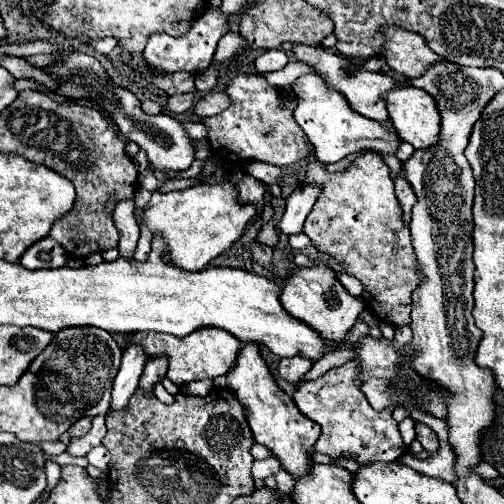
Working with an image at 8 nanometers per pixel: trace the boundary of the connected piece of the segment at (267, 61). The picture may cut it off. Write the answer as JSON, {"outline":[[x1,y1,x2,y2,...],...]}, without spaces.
{"outline":[[279,48,279,50,263,52,263,54,255,60,255,68,257,68,259,74,265,74,265,72,271,72,271,70,281,70,281,68,285,68,287,62,289,62,287,54]]}

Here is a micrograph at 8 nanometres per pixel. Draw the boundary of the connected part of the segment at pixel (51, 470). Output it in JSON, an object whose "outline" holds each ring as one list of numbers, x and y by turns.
{"outline":[[48,461,45,464,45,473,47,474,47,488,43,491,42,499,48,498,51,490,58,484,61,479,62,467,55,462]]}

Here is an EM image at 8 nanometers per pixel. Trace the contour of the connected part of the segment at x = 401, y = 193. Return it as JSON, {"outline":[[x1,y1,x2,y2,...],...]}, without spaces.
{"outline":[[399,176,395,180,395,194,397,194,397,200,399,200,401,210,403,210,403,222,409,224,411,222,411,208,413,208,413,204,415,204,417,198,415,198,409,182,403,176]]}

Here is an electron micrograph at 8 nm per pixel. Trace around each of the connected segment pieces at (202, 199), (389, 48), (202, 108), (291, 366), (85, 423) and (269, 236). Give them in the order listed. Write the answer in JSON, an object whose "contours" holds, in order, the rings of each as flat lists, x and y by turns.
{"contours":[[[221,182,221,184,199,184,167,194,153,192,147,206,143,210,135,210,135,216,153,234,165,238,169,246,167,254,173,266,187,272,199,272,213,258,223,254,243,234,245,226,255,216,255,208,239,206,233,184]],[[383,26,379,32,385,36,383,56,391,70,399,76,421,76,431,64,441,60,441,56,437,56,419,34,411,34,397,26]],[[215,90,215,92,205,94,205,96,195,104,193,114,197,114,197,116,217,116,217,114,221,114,223,110,227,110,229,104,231,104,229,96,227,96,223,90]],[[281,358,279,362,279,376,291,384,297,384,301,382,301,378,311,370,313,362,307,360,307,358]],[[81,418,81,420,77,420,77,422,69,428,69,434,71,434,73,438,81,438,81,436,85,436,85,434,89,432,89,428,91,428,91,418]],[[273,216,273,218,259,230,257,240,259,240,261,244,271,246,271,248,277,246,277,240,279,240,279,232,277,232,277,216]]]}

